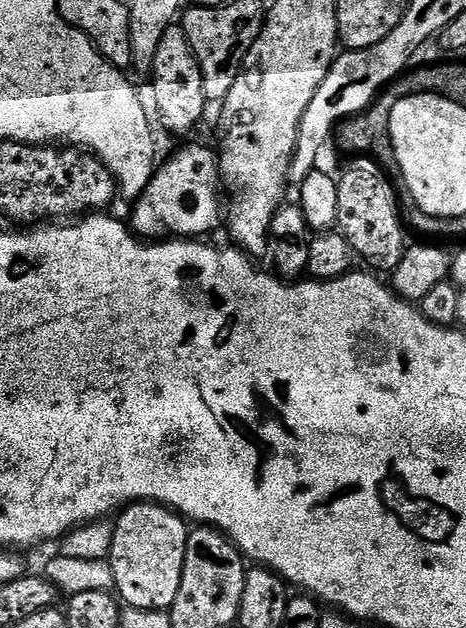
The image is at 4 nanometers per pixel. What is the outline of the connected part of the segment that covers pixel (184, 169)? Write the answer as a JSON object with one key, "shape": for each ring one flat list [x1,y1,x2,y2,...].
{"shape":[[188,144,185,148,180,148,164,165,157,167,152,173,152,181,150,186,144,188,142,195,135,197,134,203,136,204,132,208,132,220,130,219,130,227,137,236,149,241,149,242,159,242,161,240,166,240,169,238,204,238,207,237,207,232,212,232,216,227,221,227,222,216,220,220,220,188,222,189,222,177,220,174,220,161,218,159,217,153,215,151,211,152,204,144]]}

